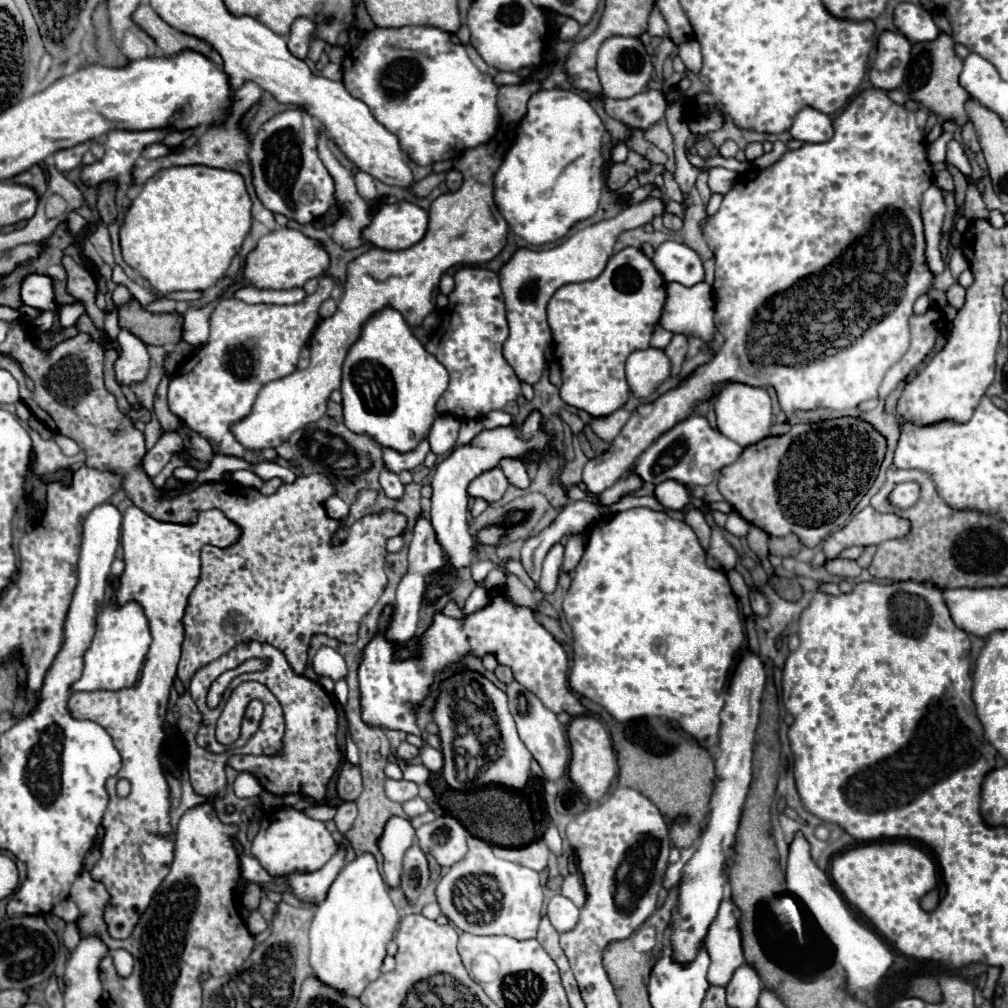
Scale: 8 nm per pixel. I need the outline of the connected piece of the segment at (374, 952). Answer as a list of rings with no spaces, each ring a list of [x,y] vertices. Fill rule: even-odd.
[[[370,853],[356,857],[338,873],[338,877],[328,889],[326,899],[318,905],[314,913],[314,921],[310,927],[310,965],[314,969],[314,975],[324,985],[338,991],[340,995],[360,997],[364,987],[370,981],[378,979],[382,961],[386,957],[386,943],[392,941],[398,923],[400,923],[400,915],[386,893],[386,885],[382,881],[382,875],[378,873],[374,857]]]

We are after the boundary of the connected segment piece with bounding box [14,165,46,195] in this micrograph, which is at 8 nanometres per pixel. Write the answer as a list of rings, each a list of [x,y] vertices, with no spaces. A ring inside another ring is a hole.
[[[34,165],[32,169],[20,173],[14,177],[14,183],[20,183],[20,185],[28,185],[32,189],[36,189],[36,193],[44,193],[46,191],[46,177],[44,177],[44,171],[40,165]]]

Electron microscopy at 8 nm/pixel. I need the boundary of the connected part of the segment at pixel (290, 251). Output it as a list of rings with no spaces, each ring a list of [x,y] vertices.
[[[278,229],[264,235],[248,253],[244,265],[244,279],[256,289],[296,289],[308,279],[320,277],[328,267],[328,253],[314,239],[308,239],[296,229]]]

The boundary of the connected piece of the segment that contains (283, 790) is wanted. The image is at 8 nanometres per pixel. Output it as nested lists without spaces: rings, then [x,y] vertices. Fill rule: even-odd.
[[[248,643],[248,645],[238,645],[236,649],[230,649],[228,653],[224,653],[224,657],[218,657],[218,663],[240,663],[246,659],[266,659],[268,665],[262,671],[254,671],[254,673],[244,673],[240,677],[236,677],[220,704],[210,709],[206,705],[206,693],[200,693],[200,675],[196,673],[192,677],[190,683],[190,695],[196,701],[198,709],[202,711],[202,723],[197,732],[196,741],[199,746],[208,751],[220,752],[220,744],[216,742],[215,729],[219,715],[222,713],[226,701],[230,699],[232,691],[244,683],[244,681],[258,681],[262,685],[266,685],[274,697],[280,701],[282,709],[284,709],[284,721],[286,721],[286,731],[284,731],[284,755],[282,757],[254,757],[254,755],[234,755],[228,759],[228,765],[236,771],[246,771],[252,773],[260,785],[274,793],[274,795],[290,795],[290,793],[300,793],[304,797],[312,797],[318,805],[326,803],[326,789],[328,789],[328,781],[334,775],[338,761],[340,761],[340,751],[338,751],[338,743],[336,743],[336,729],[338,729],[338,715],[336,709],[330,701],[330,695],[324,693],[324,689],[320,689],[318,683],[292,673],[284,653],[280,653],[278,649],[274,649],[272,645],[260,645],[260,643]],[[211,744],[216,745],[216,749],[211,749]]]

